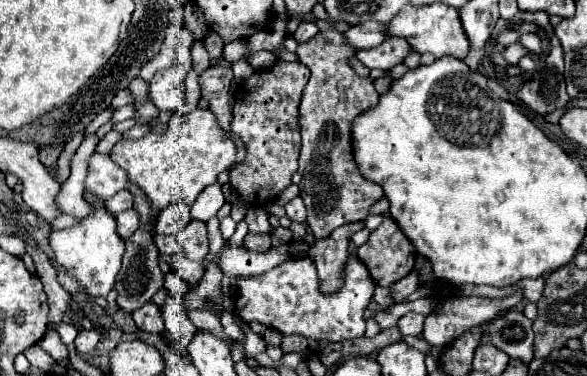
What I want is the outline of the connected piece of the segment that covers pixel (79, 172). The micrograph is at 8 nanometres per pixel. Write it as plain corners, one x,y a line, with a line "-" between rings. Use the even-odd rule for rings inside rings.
96,132
86,136
86,140
80,144
80,148
74,154
72,160
72,172
70,178
62,184
60,194
58,194
58,210
62,210
64,214
72,214
76,218
84,218
90,212
88,202
82,198
82,186
84,186
84,176
86,176
86,162
90,158
90,154
94,152
98,144
98,136

